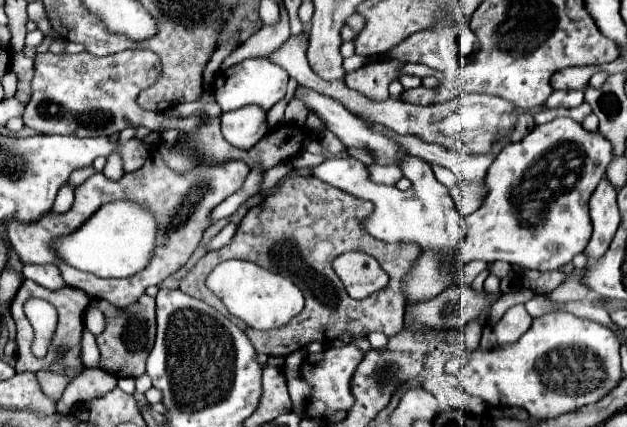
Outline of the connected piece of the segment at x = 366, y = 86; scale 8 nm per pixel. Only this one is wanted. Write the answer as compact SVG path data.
M371 61L365 63L361 69L347 73L347 87L359 91L367 99L383 101L389 97L389 83L399 79L399 69L403 67L403 61Z

